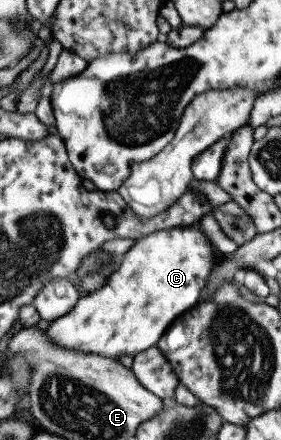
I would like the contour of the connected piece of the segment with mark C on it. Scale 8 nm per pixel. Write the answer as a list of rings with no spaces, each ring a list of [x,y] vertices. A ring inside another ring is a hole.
[[[184,225],[170,229],[156,230],[150,234],[144,234],[144,236],[141,235],[140,238],[134,239],[134,244],[122,255],[118,269],[114,269],[114,273],[108,277],[108,281],[104,283],[102,288],[96,289],[93,293],[82,295],[70,312],[50,322],[49,327],[44,330],[45,335],[47,335],[54,344],[58,344],[58,346],[75,349],[75,351],[79,351],[79,353],[96,353],[97,355],[102,355],[103,357],[108,357],[113,360],[124,355],[133,357],[138,353],[144,352],[145,349],[151,348],[158,342],[158,339],[165,333],[165,330],[172,324],[172,321],[174,321],[176,317],[179,317],[184,311],[193,308],[199,301],[199,298],[202,296],[204,283],[206,283],[206,279],[208,279],[208,275],[210,275],[210,271],[212,270],[210,269],[210,265],[215,265],[221,258],[221,255],[212,245],[212,242],[204,235],[204,232],[196,230],[194,226]]]

